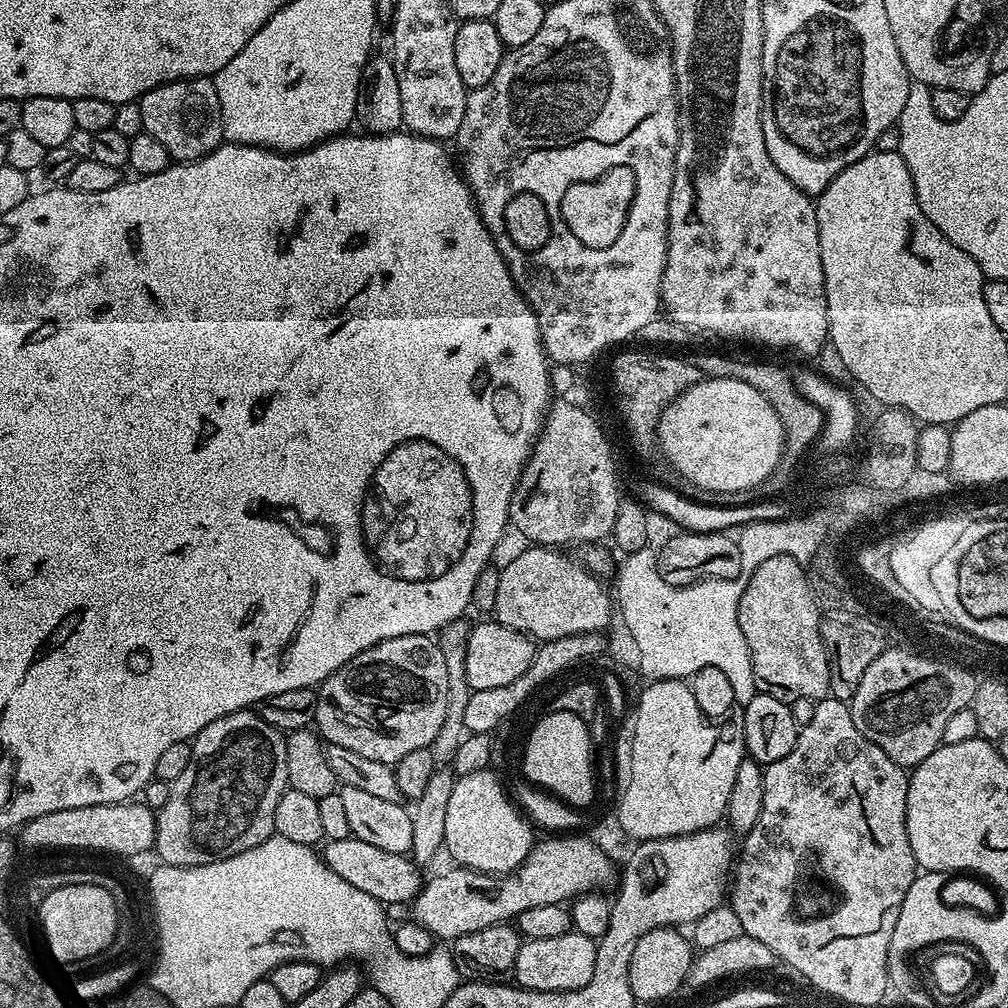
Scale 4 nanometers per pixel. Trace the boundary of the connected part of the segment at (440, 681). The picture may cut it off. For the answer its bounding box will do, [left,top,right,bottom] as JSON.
[314,635,447,766]

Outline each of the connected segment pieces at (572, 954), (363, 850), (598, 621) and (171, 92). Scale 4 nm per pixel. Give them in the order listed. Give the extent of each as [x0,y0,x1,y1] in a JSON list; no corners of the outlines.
[[514,931,597,992],[322,835,421,906],[495,546,614,642],[139,76,224,162]]

